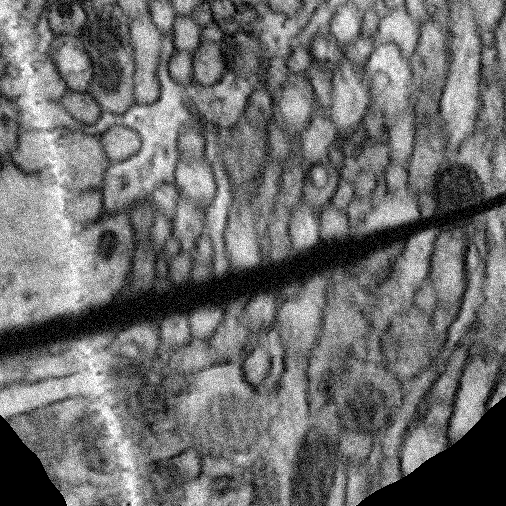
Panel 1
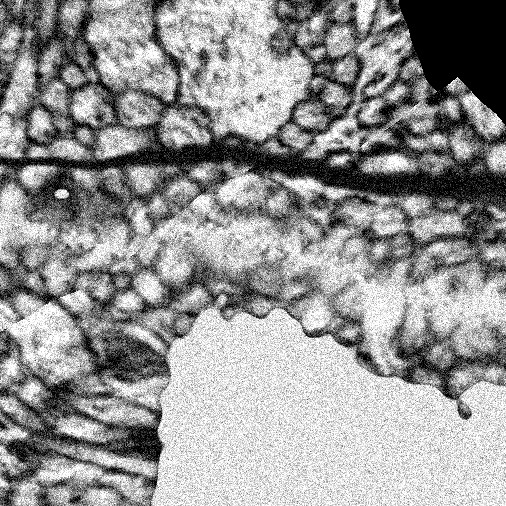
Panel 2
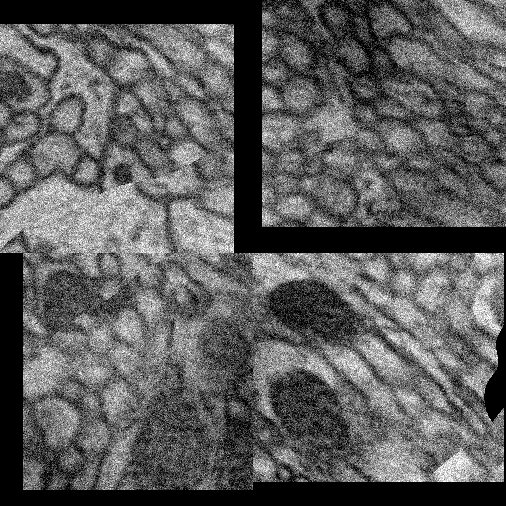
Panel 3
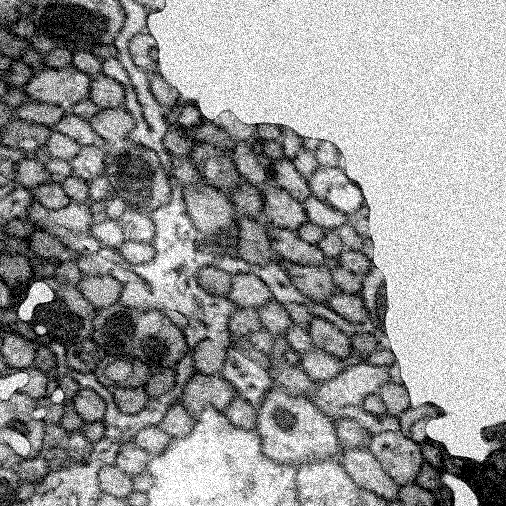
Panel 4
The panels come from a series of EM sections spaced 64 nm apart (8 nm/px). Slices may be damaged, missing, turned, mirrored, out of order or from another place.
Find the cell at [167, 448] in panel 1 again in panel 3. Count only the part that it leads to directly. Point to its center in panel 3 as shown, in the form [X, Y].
[217, 406]

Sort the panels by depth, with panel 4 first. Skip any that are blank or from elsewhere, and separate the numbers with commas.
4, 1, 3, 2

